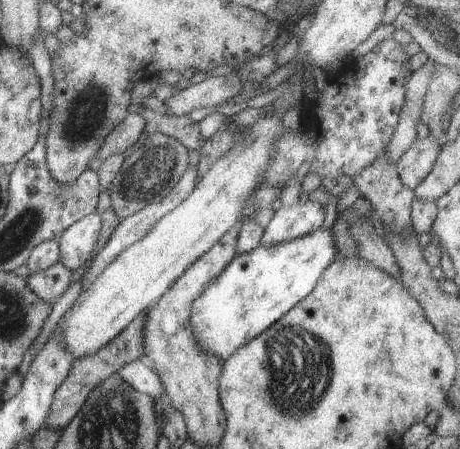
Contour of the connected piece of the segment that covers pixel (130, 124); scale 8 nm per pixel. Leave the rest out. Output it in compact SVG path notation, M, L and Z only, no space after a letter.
M128 114L105 137L103 144L97 151L96 157L104 161L113 155L120 155L129 146L133 146L145 130L145 119L139 114Z

